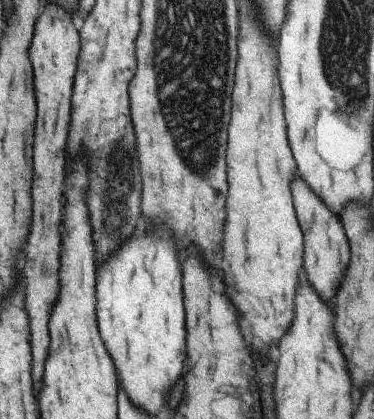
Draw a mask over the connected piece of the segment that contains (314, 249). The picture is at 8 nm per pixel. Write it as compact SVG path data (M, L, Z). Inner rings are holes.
M295 177L291 181L291 197L297 213L297 221L303 233L303 267L307 273L307 279L317 289L319 297L327 301L333 295L333 285L339 281L343 273L343 265L347 265L347 241L343 241L343 229L335 213L331 213L325 203L307 187L307 183L301 177Z

